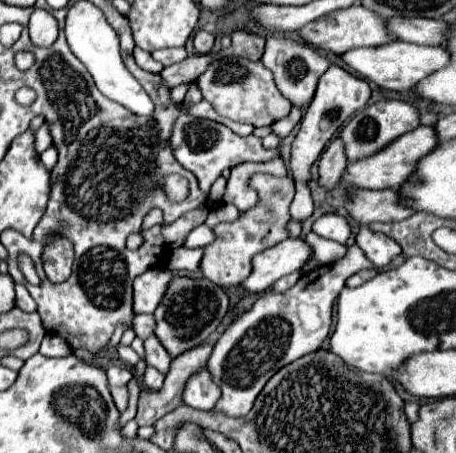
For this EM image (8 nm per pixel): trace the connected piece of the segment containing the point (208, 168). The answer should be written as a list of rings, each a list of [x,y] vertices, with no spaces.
[[[181,115],[175,125],[173,125],[173,135],[171,135],[171,147],[175,153],[175,159],[187,169],[191,171],[197,181],[199,187],[203,191],[209,191],[209,187],[213,185],[213,181],[221,175],[223,169],[231,169],[239,163],[247,163],[247,161],[271,161],[275,157],[279,157],[279,147],[275,149],[265,149],[261,139],[255,135],[247,135],[247,137],[239,137],[235,135],[229,127],[215,123],[215,121],[207,121],[207,119],[195,119],[191,115]]]

